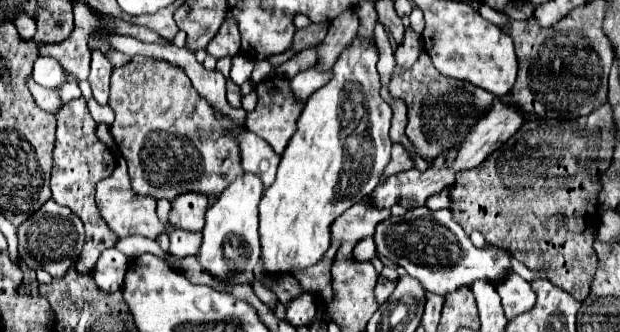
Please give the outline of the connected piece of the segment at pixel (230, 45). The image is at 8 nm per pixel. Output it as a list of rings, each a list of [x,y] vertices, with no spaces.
[[[233,16],[225,18],[221,30],[209,42],[207,52],[217,60],[223,56],[235,56],[239,52],[239,30],[237,30],[237,20]]]

